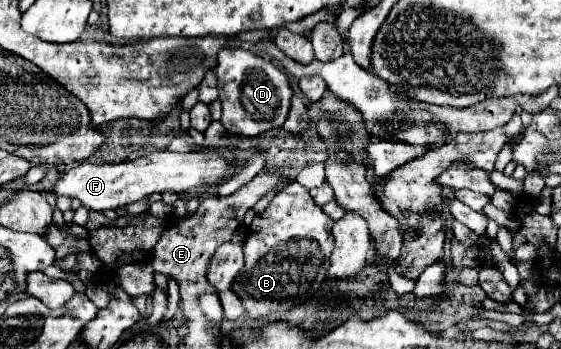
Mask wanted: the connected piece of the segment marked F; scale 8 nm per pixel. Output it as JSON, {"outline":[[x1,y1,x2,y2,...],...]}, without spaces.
{"outline":[[201,150,201,152,151,152,139,160,121,162,121,164,79,164,65,172,51,188,55,196,67,196,71,200,79,200,79,204,87,210,117,210,121,206,133,204,153,192,165,192,173,190,177,194,187,192,189,188,195,188,199,184,219,184,223,182,231,172,237,168,229,166,215,150]]}

